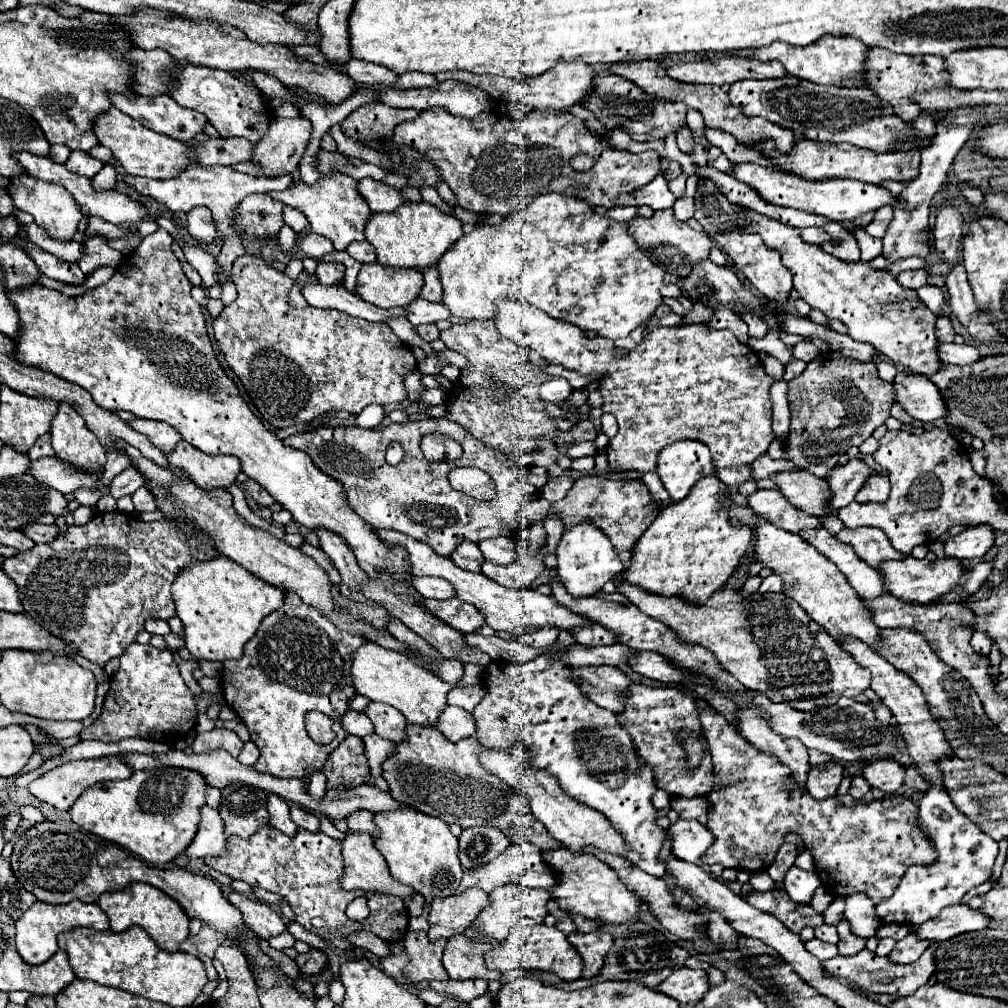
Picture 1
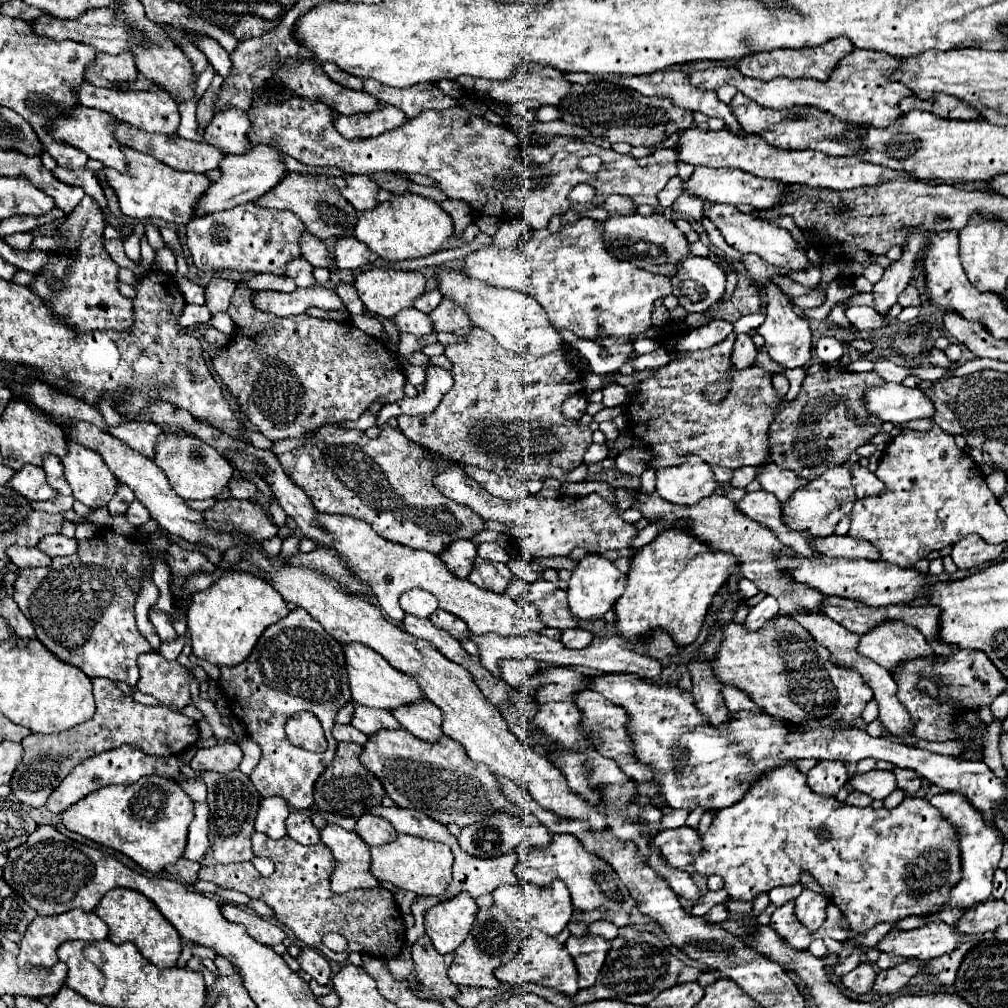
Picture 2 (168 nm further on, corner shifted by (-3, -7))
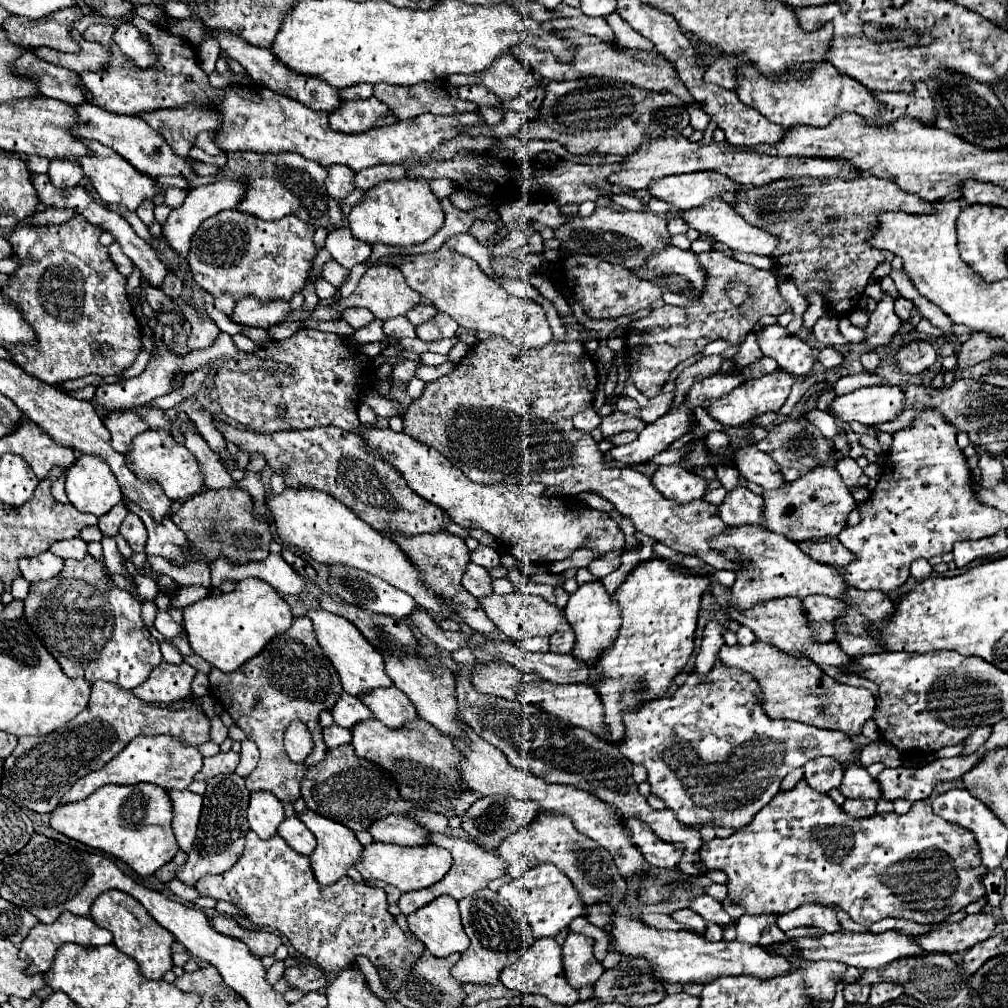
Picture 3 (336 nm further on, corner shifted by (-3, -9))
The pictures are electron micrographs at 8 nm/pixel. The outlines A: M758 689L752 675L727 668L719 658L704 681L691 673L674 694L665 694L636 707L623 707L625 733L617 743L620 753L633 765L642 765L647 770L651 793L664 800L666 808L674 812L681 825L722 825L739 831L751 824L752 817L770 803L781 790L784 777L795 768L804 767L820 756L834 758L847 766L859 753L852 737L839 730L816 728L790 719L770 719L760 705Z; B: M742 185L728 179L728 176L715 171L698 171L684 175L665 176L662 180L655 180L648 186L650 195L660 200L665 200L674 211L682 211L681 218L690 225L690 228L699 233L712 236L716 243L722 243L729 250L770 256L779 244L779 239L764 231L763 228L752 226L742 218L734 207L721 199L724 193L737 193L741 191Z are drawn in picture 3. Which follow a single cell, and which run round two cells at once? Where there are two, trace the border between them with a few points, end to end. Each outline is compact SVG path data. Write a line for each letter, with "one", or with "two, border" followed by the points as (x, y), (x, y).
A: one
B: two, border (720, 198), (715, 197), (705, 200), (695, 207), (682, 211)

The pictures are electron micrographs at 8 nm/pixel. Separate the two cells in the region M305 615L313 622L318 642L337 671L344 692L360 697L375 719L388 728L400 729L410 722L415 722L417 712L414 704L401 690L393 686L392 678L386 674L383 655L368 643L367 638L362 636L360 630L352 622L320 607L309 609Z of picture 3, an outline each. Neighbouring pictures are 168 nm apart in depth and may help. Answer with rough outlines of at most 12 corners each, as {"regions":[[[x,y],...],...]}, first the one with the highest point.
{"regions":[[[320,607],[305,615],[344,692],[393,685],[383,655],[352,622]],[[393,685],[360,696],[375,719],[400,729],[417,719]]]}

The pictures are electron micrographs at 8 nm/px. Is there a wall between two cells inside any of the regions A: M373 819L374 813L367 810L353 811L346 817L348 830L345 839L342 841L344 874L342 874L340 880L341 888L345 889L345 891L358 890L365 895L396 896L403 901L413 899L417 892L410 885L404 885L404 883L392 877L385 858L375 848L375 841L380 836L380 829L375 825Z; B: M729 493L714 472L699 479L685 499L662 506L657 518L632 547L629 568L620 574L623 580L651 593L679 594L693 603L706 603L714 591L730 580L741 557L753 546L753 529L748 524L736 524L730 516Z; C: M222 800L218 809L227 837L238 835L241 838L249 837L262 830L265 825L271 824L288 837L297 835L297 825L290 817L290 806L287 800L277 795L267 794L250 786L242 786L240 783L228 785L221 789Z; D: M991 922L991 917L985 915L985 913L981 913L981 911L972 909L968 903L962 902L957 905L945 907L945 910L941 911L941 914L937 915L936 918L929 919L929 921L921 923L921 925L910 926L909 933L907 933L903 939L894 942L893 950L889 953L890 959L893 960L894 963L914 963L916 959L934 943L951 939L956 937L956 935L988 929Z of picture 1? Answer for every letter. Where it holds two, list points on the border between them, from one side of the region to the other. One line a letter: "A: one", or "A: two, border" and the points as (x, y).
A: two, border (347, 830), (353, 832), (365, 831), (375, 840)
B: one
C: two, border (268, 794), (267, 812), (270, 823)
D: two, border (914, 926), (914, 932), (920, 938), (928, 938), (932, 944)

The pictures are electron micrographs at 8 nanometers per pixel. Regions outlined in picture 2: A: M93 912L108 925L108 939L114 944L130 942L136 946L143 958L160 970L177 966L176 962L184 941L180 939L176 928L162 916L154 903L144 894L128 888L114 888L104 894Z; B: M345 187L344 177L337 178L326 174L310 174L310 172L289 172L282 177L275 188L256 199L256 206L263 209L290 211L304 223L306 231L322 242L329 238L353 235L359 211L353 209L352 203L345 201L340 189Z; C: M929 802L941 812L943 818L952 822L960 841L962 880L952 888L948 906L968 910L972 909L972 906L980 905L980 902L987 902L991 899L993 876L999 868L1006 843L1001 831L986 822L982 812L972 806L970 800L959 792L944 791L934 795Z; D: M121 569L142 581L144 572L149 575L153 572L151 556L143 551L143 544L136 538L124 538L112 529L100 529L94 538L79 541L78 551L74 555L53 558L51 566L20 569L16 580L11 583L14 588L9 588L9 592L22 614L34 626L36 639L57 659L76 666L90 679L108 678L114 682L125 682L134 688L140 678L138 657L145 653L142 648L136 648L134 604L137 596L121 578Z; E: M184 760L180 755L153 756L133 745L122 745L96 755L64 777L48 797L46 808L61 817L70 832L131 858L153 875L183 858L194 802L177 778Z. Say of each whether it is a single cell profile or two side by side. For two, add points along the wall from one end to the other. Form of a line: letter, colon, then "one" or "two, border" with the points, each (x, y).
A: one
B: one
C: one
D: one
E: two, border (176, 781), (168, 777), (146, 774), (132, 783), (97, 787), (59, 815)

